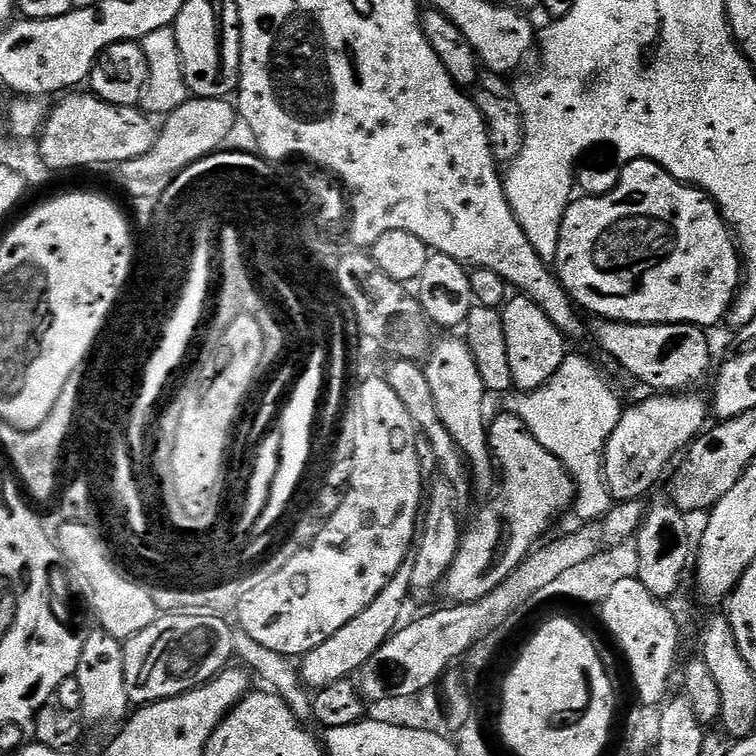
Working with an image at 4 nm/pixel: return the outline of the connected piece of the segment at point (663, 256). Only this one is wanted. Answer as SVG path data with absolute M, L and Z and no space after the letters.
M630 160L620 168L618 186L610 190L605 196L581 195L572 205L563 209L564 217L560 223L560 237L558 238L558 250L554 261L555 275L559 276L560 284L572 297L573 301L585 313L606 320L621 320L631 324L696 324L699 328L712 330L719 320L727 317L728 309L732 307L732 301L736 299L736 293L742 283L742 257L738 251L734 233L724 220L724 215L713 200L700 188L693 188L690 184L684 184L676 180L665 168L658 166L652 160Z

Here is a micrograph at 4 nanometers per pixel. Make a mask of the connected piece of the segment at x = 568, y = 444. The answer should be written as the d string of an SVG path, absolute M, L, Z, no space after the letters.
M565 355L562 366L540 388L533 392L525 392L519 397L521 400L514 405L516 415L522 418L522 422L566 466L566 470L572 476L576 484L576 499L574 501L574 513L580 522L595 522L600 520L613 506L612 495L608 484L604 481L604 451L608 445L610 434L614 434L614 426L618 426L622 403L616 397L614 389L608 385L608 380L587 360L584 356Z

